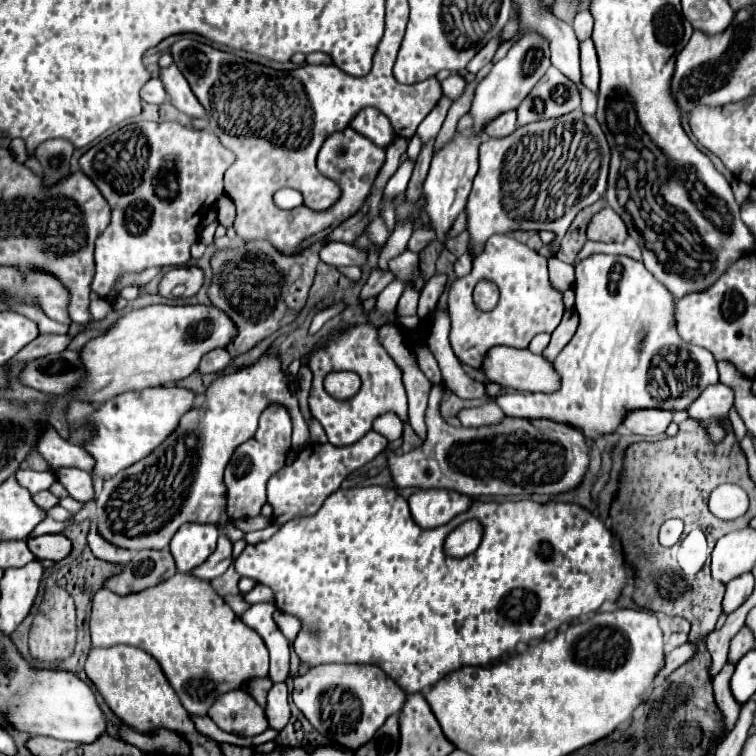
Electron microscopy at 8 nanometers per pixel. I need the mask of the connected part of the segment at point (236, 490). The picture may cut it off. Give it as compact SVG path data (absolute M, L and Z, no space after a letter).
M270 405L260 417L256 435L246 443L242 443L232 453L226 465L224 485L226 485L226 517L228 519L260 515L260 509L266 503L266 481L280 467L284 467L284 455L290 449L290 435L292 435L292 421L288 411L280 405Z

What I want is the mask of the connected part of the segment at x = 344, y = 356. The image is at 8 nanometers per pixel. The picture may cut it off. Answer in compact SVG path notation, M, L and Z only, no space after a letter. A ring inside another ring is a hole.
M352 325L348 329L336 329L326 335L308 355L308 365L314 373L308 407L310 413L322 423L328 441L332 445L352 445L362 439L370 429L376 417L384 413L394 413L400 417L402 423L408 419L408 401L406 391L402 385L402 371L382 347L378 339L378 329L372 325ZM330 371L354 371L362 379L360 391L350 399L334 399L322 387L324 377Z

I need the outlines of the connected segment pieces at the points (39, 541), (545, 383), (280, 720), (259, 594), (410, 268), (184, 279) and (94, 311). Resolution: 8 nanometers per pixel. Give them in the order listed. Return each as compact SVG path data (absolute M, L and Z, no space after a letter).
M62 533L30 537L26 543L36 559L50 559L50 561L64 559L72 549L72 543Z
M494 347L490 355L484 359L482 373L504 387L512 387L518 391L530 391L530 393L556 393L560 389L560 375L556 373L552 361L548 361L544 355L536 355L528 349L512 349L512 347Z
M276 683L268 691L266 699L266 717L274 731L282 731L290 719L290 705L288 705L288 691L286 683Z
M258 583L252 591L244 593L244 601L250 603L250 605L254 605L254 603L264 603L264 601L272 601L272 591L270 591L268 587L264 587L264 585Z
M404 249L398 257L388 261L388 269L394 271L396 277L400 277L400 279L408 279L418 271L416 263L418 263L418 255L412 253L410 249Z
M172 267L170 271L164 273L160 285L158 285L158 295L162 297L172 297L172 289L176 285L184 285L184 297L196 295L196 291L202 287L202 271L198 267Z
M96 299L96 301L90 303L90 315L92 315L92 319L96 319L96 321L98 321L98 319L104 319L110 309L112 309L112 305L110 305L108 301L104 301L104 299Z

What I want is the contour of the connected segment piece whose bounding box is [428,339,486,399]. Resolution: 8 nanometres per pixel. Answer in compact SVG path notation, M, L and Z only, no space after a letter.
M428 339L428 347L440 365L444 385L454 395L458 395L460 399L482 399L482 397L486 397L484 385L466 375L466 371L462 369L460 361L454 355L454 351L450 349L448 339Z

